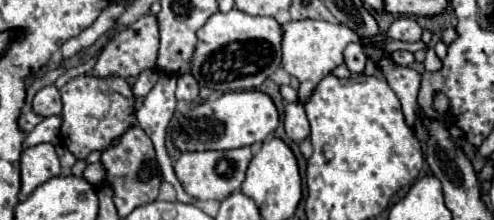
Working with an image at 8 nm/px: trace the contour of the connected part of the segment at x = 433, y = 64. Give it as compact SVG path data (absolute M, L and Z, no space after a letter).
M428 48L424 60L424 66L427 71L434 72L442 67L442 61L437 57L433 48Z

